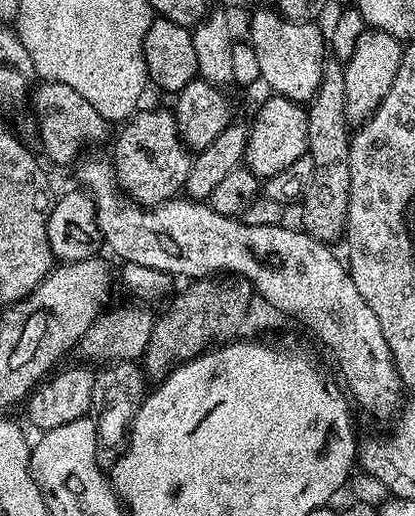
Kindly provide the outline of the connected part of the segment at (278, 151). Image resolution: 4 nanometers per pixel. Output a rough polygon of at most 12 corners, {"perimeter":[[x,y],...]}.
{"perimeter":[[268,95],[243,164],[261,179],[308,153],[308,110]]}

